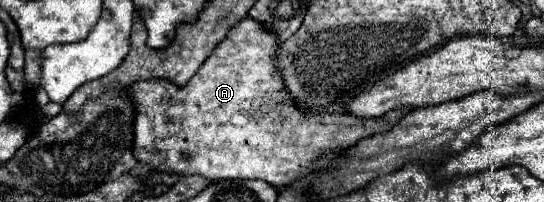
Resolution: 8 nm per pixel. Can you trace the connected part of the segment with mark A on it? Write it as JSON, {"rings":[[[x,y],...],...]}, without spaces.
{"rings":[[[244,18],[230,28],[228,36],[206,58],[184,88],[178,88],[168,80],[146,80],[130,86],[130,96],[136,106],[134,156],[156,172],[182,176],[200,174],[208,180],[256,178],[272,186],[288,186],[310,170],[324,168],[336,152],[350,148],[354,142],[388,132],[400,122],[400,118],[412,112],[412,108],[396,108],[380,118],[368,120],[358,120],[346,114],[326,114],[324,118],[312,112],[302,112],[288,94],[282,74],[276,68],[278,46],[280,40],[274,40],[272,32],[266,32],[266,28],[256,20]]]}

